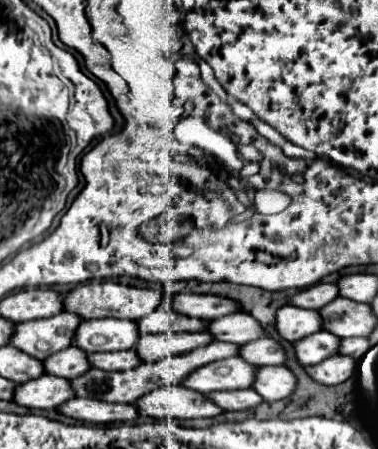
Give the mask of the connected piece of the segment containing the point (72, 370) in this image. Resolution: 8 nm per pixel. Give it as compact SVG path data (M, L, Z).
M67 347L63 351L57 351L55 355L51 355L49 359L43 361L45 375L65 377L65 379L73 379L77 375L83 375L85 371L89 371L89 367L91 365L87 361L87 353L77 347Z

